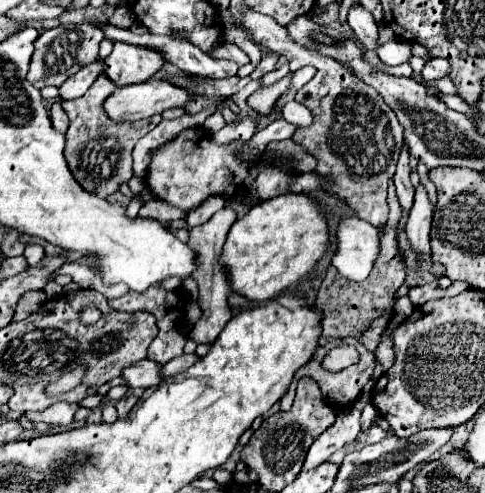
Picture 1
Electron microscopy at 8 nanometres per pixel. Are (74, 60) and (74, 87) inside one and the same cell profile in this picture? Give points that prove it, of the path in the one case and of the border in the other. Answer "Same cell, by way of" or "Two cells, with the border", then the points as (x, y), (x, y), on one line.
Two cells, with the border (59, 87), (67, 81), (67, 78), (79, 72), (81, 68), (98, 61)

